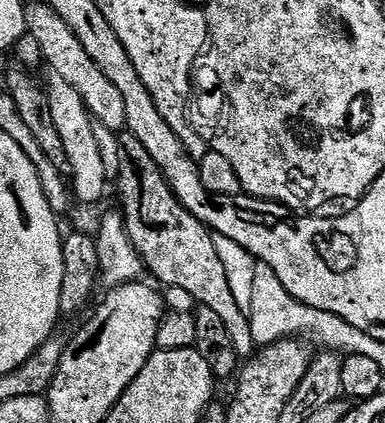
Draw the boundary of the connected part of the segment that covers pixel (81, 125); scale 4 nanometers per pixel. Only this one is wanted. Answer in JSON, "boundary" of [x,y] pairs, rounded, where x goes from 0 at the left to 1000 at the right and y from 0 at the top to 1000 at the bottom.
{"boundary":[[[130,173],[122,210],[132,246],[132,277],[143,284],[143,305],[164,329],[164,352],[174,359],[179,397],[177,418],[184,423],[184,447],[203,480],[223,478],[242,487],[273,459],[273,437],[286,437],[288,423],[268,397],[268,376],[257,359],[257,340],[247,333],[247,291],[231,260],[216,246],[216,227],[164,189],[164,180]]]}

